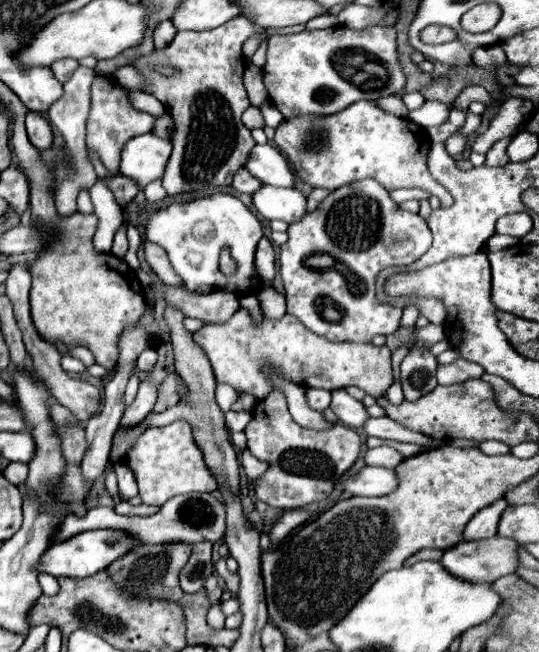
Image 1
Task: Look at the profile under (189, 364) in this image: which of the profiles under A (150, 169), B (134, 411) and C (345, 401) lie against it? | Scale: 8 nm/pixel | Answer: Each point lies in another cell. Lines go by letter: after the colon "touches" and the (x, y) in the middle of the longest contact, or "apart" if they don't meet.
A: apart
B: touches (146, 414)
C: apart

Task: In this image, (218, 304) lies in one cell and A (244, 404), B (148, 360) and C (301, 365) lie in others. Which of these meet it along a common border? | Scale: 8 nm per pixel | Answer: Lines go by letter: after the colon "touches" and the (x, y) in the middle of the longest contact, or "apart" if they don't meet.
A: apart
B: apart
C: touches (223, 322)

